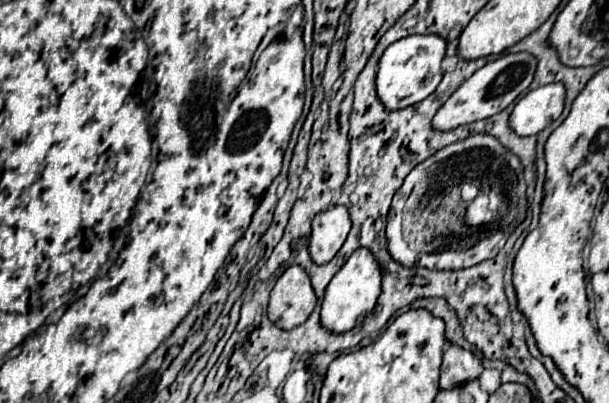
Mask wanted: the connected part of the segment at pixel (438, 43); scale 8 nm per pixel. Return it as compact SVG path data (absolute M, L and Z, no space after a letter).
M407 35L391 43L381 55L377 65L375 85L377 85L377 97L383 103L383 107L387 111L397 111L429 97L441 83L443 57L445 57L445 41L439 35Z

